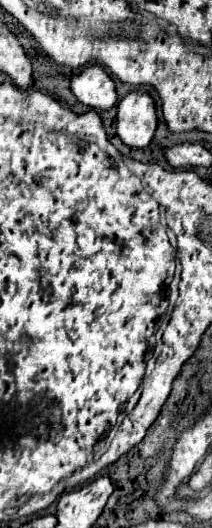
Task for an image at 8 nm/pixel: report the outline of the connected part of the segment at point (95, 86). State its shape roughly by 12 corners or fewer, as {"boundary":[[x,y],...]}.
{"boundary":[[100,66],[74,76],[70,88],[84,106],[110,110],[114,80]]}

